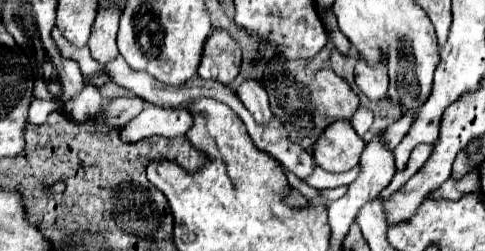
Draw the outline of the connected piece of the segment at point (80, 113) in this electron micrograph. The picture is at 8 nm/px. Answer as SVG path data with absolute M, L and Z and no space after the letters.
M88 83L82 89L82 93L74 101L70 101L70 105L66 105L64 113L70 119L86 121L86 117L94 117L94 113L98 111L98 105L102 105L102 95L94 83Z

